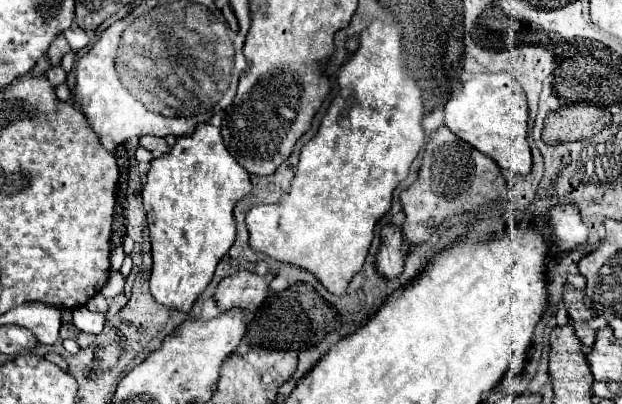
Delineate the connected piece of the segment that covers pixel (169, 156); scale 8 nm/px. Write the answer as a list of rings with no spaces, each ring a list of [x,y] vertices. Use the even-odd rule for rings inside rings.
[[[200,123],[192,137],[186,137],[186,135],[180,137],[168,153],[154,159],[150,163],[150,171],[146,177],[148,181],[142,189],[142,199],[148,215],[148,229],[150,229],[152,257],[154,257],[150,291],[160,305],[188,313],[194,301],[198,299],[198,295],[212,281],[216,265],[234,243],[232,209],[244,195],[250,193],[252,189],[250,175],[246,173],[244,167],[238,165],[234,157],[230,157],[222,141],[220,129],[214,127],[212,123]]]

